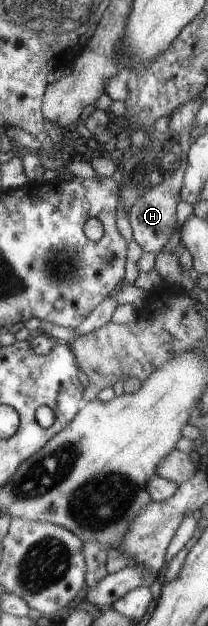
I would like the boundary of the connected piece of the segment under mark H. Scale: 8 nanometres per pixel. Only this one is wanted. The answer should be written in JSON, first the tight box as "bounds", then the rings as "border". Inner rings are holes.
{"bounds":[128,156,185,253],"border":[[[185,156],[179,166],[163,174],[159,184],[156,184],[146,191],[143,196],[132,202],[128,208],[128,221],[132,228],[132,239],[139,244],[142,252],[158,253],[165,249],[165,245],[175,225],[175,206],[178,199],[175,197],[180,193],[182,176],[185,170]]]}

